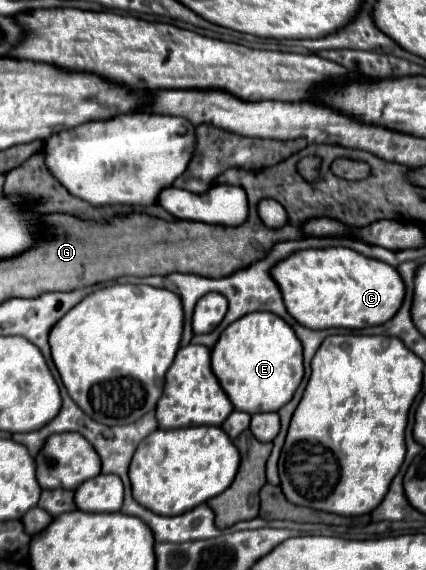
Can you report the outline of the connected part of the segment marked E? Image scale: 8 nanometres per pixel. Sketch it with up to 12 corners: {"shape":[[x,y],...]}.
{"shape":[[279,316],[225,328],[211,368],[237,410],[277,412],[305,374]]}

